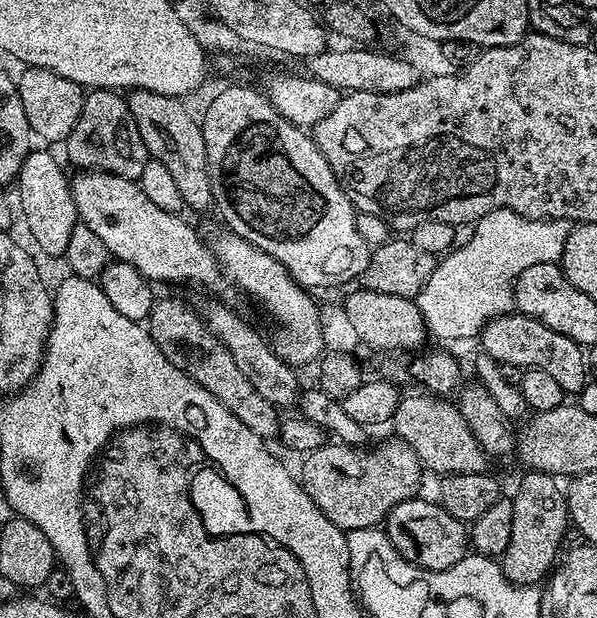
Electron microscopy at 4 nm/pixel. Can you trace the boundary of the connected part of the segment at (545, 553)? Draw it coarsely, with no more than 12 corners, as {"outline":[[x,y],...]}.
{"outline":[[523,472],[500,556],[514,585],[559,560],[570,509],[553,473]]}

